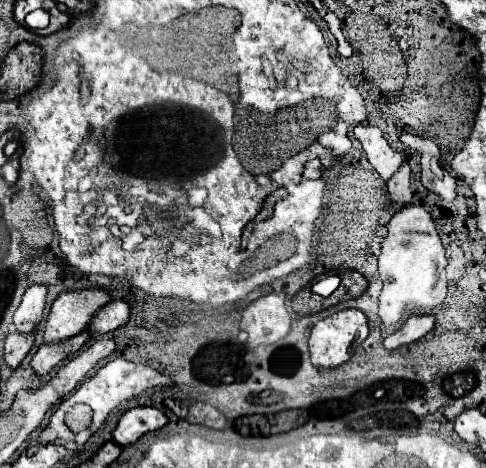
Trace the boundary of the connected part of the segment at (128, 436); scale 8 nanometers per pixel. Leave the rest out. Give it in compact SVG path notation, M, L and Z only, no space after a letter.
M149 406L131 408L121 416L117 428L113 430L113 442L119 446L133 444L139 436L151 430L159 430L165 424L167 424L167 418L157 408L149 408Z

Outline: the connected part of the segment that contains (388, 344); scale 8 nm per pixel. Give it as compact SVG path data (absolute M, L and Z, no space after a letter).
M411 316L397 332L393 332L391 336L385 338L383 346L387 350L397 350L399 346L407 346L417 342L419 338L423 338L425 334L429 334L435 326L433 316Z

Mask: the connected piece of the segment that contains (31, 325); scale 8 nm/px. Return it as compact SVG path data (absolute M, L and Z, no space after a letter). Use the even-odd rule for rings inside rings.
M35 284L31 288L27 288L21 306L15 310L13 316L13 324L15 330L21 334L29 334L37 328L37 324L43 318L43 308L45 308L45 296L47 296L47 288L41 284Z

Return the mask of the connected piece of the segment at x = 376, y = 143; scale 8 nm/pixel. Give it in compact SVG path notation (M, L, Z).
M359 124L353 130L353 134L365 148L367 160L371 162L371 166L377 170L377 174L383 180L389 180L399 170L399 166L405 162L405 156L389 146L389 142L385 140L385 136L379 128Z

